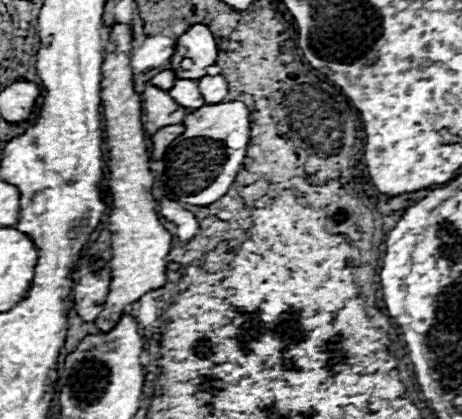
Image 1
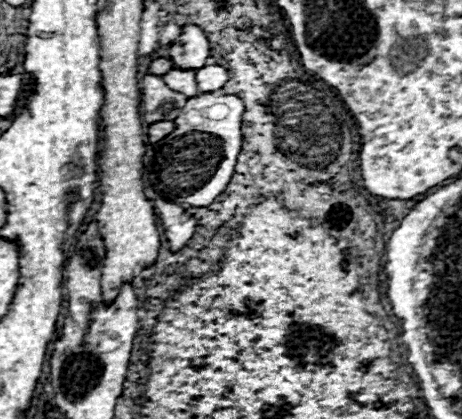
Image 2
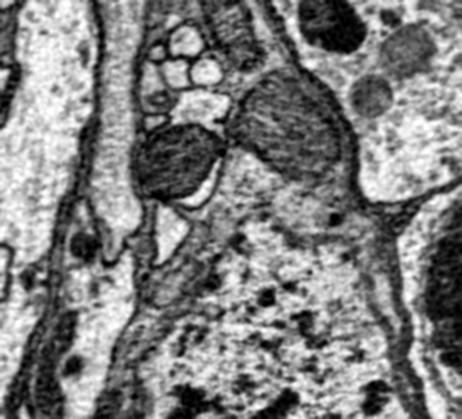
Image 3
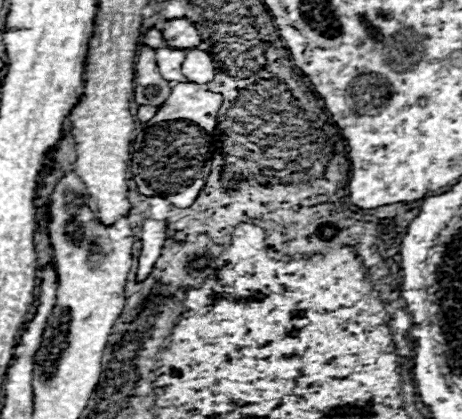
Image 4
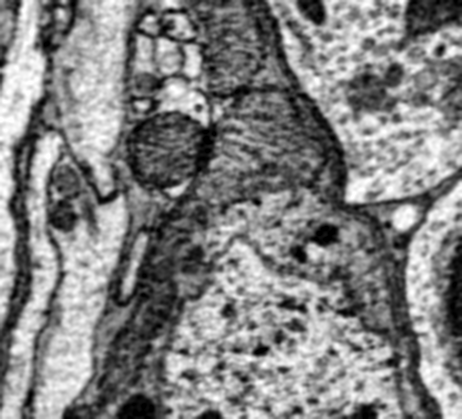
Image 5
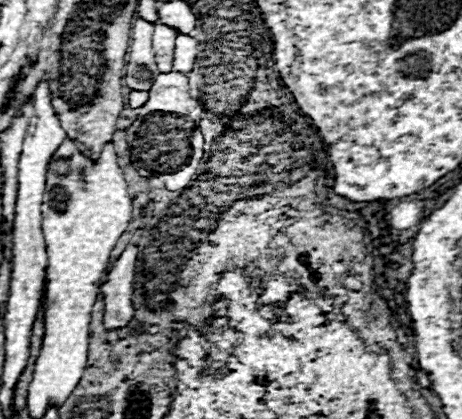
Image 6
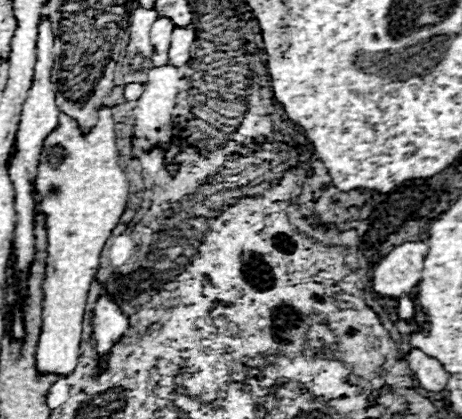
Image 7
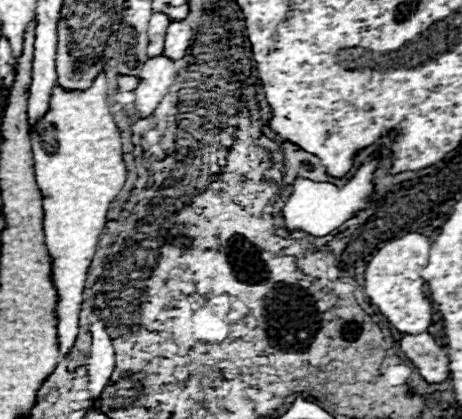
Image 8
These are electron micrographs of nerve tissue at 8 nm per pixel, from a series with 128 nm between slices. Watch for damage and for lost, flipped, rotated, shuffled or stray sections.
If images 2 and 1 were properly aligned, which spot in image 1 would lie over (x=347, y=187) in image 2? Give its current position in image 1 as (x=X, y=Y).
(x=347, y=187)

